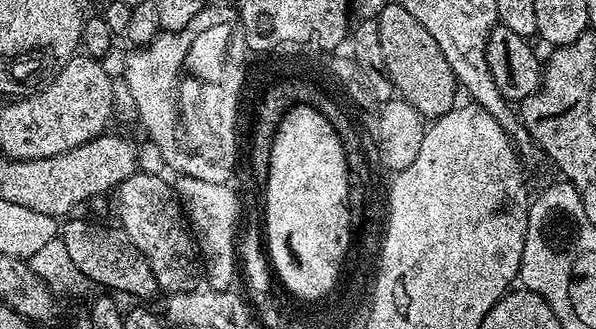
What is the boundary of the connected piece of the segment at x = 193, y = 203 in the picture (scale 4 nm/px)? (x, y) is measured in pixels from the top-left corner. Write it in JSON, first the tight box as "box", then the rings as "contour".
{"box":[173,175,241,291],"contour":[[[179,175],[176,180],[173,190],[181,200],[186,222],[198,246],[206,282],[212,291],[226,291],[237,279],[237,228],[241,223],[241,199],[235,196],[235,187],[231,183],[197,181],[197,177],[188,175]]]}

